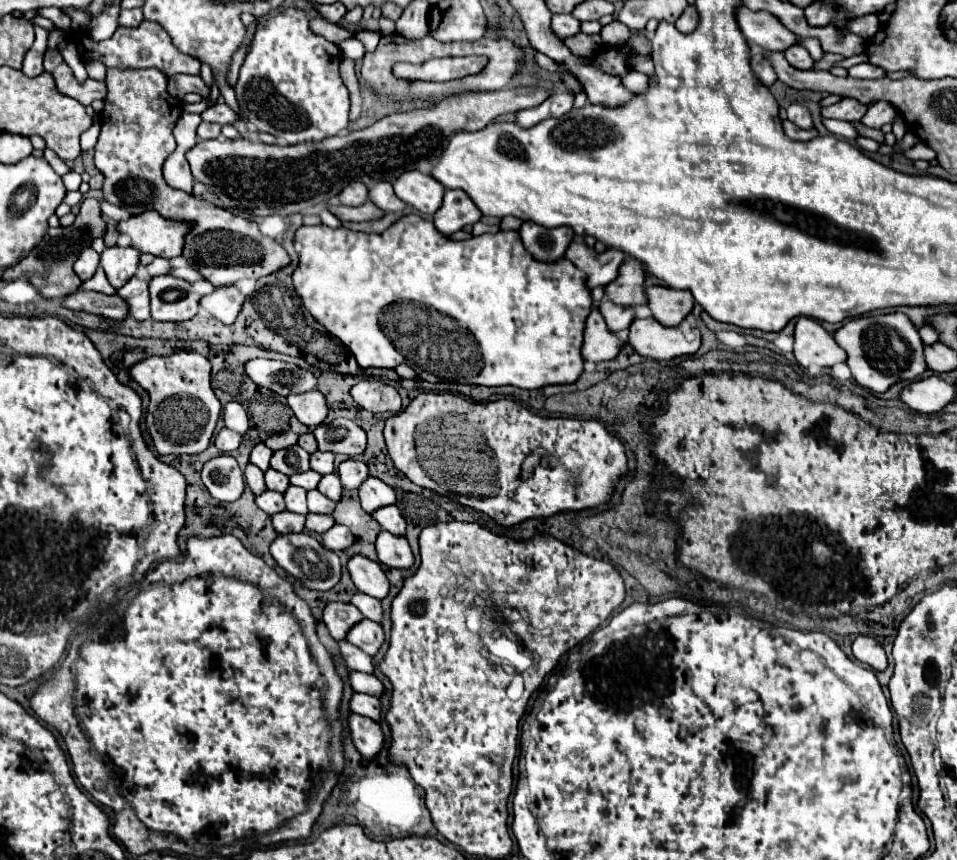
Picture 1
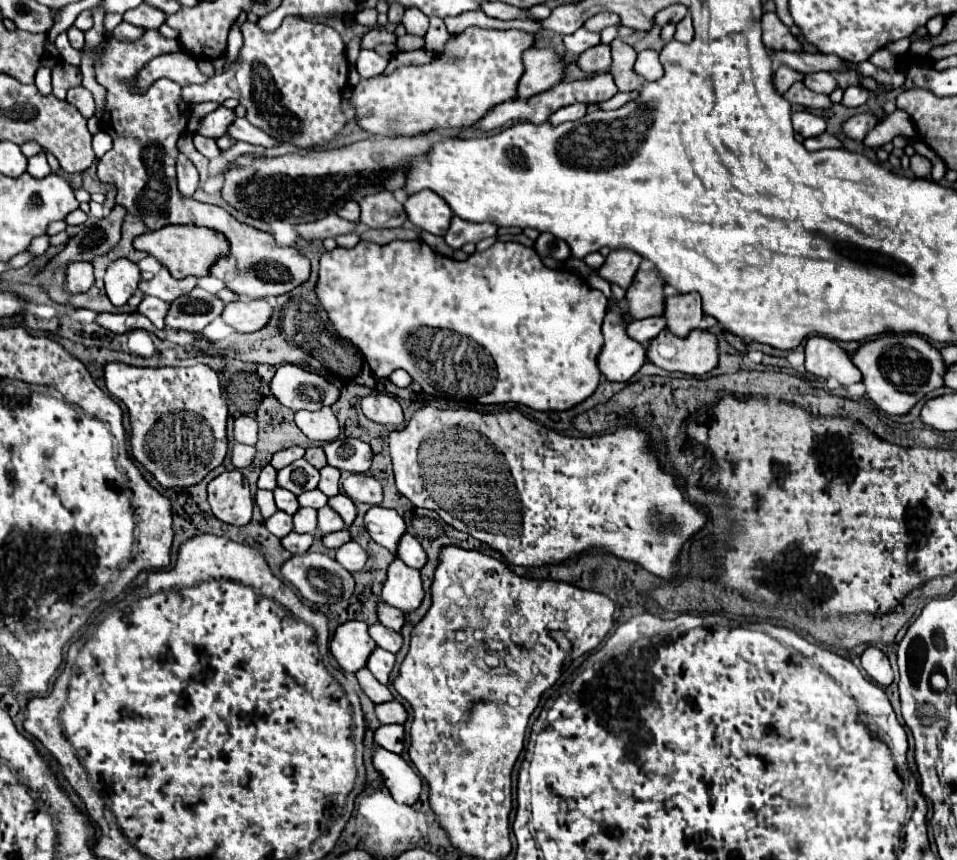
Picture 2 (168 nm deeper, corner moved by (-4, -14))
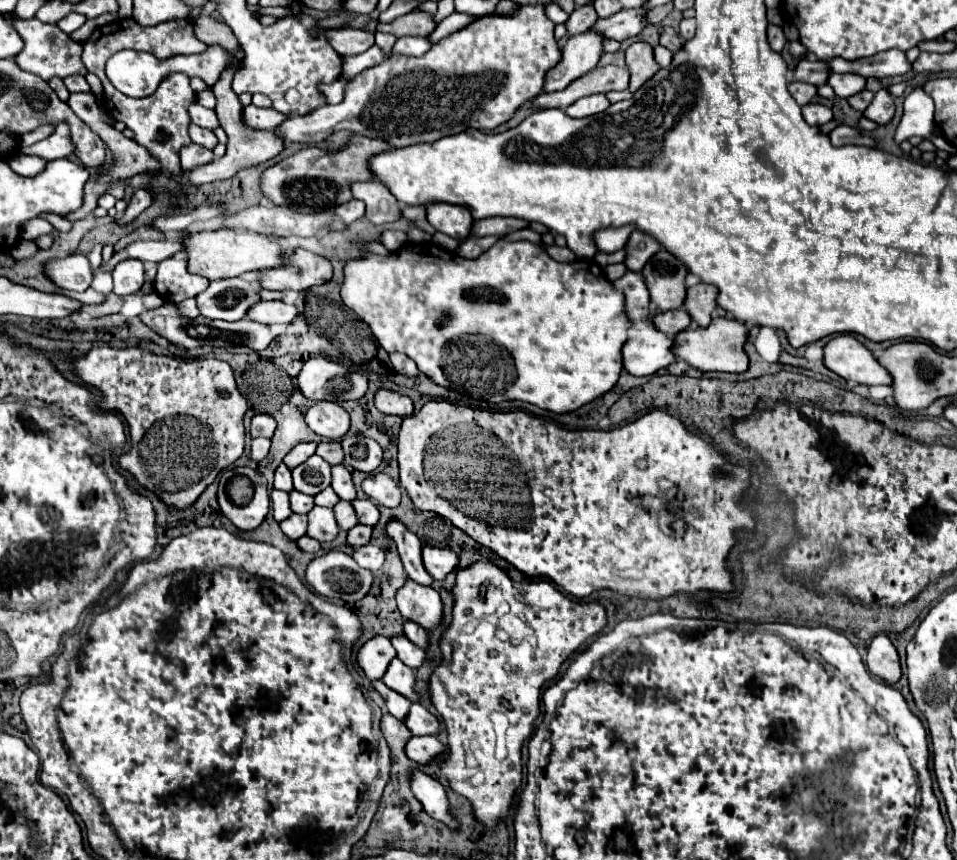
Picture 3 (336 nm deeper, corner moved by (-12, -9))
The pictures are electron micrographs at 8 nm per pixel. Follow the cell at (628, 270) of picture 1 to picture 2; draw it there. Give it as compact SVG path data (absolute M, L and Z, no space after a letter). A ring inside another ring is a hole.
M638 270L632 286L626 292L632 318L648 318L664 314L664 282L662 276L650 270Z

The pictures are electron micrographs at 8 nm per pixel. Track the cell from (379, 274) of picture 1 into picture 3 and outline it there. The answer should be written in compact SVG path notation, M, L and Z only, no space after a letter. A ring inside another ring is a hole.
M496 241L478 259L464 259L434 243L406 243L406 245L408 247L402 247L390 255L368 253L358 259L348 259L344 265L344 283L340 289L340 297L344 305L350 307L372 329L372 335L378 339L378 345L386 349L386 353L408 355L418 365L418 369L440 387L462 391L466 395L472 395L474 399L484 399L488 403L520 399L524 403L532 403L540 409L548 409L554 413L576 411L578 407L608 393L618 381L622 371L622 345L626 341L626 331L628 331L628 319L624 313L624 295L612 289L612 283L606 279L602 267L592 259L582 261L582 273L580 273L580 261L558 263L540 245L530 241L514 241L514 243ZM502 349L512 357L514 367L502 367L504 365Z

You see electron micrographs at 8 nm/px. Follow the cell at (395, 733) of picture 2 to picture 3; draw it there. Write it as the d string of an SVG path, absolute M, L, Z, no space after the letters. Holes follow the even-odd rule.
M412 735L406 743L406 755L416 763L428 763L444 751L444 745L434 735Z

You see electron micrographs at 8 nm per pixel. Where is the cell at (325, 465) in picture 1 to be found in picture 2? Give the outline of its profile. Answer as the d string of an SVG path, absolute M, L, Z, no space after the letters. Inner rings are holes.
M324 466L322 470L320 470L320 484L318 484L318 488L328 496L328 498L332 498L332 496L336 496L336 494L340 494L340 490L338 490L338 480L340 480L340 470L338 468L332 468L332 466Z

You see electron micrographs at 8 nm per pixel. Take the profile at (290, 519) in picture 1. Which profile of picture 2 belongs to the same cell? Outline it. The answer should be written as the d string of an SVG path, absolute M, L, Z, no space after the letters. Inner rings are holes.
M292 532L288 536L282 538L282 546L292 552L292 554L304 554L308 552L308 548L312 546L312 536L310 534L298 534L298 532Z

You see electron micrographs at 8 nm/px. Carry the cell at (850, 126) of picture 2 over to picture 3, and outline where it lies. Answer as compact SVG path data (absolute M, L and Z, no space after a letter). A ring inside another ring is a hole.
M880 89L874 95L872 103L864 111L864 117L876 121L878 125L884 125L884 123L888 123L894 117L894 103L892 103L892 99L890 99L890 95L888 95L886 89Z

